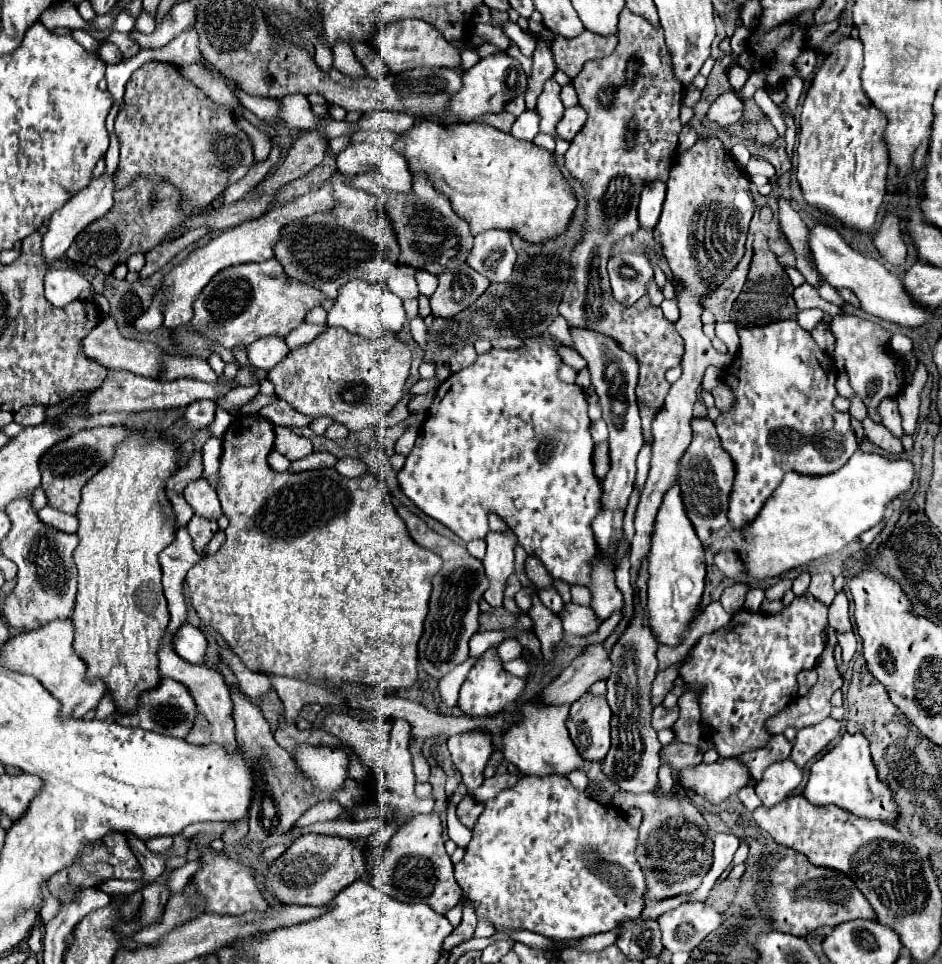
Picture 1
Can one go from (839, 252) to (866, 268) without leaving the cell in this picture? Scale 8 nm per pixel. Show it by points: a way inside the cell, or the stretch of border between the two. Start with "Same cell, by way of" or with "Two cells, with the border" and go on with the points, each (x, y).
Same cell, by way of (853, 257)

